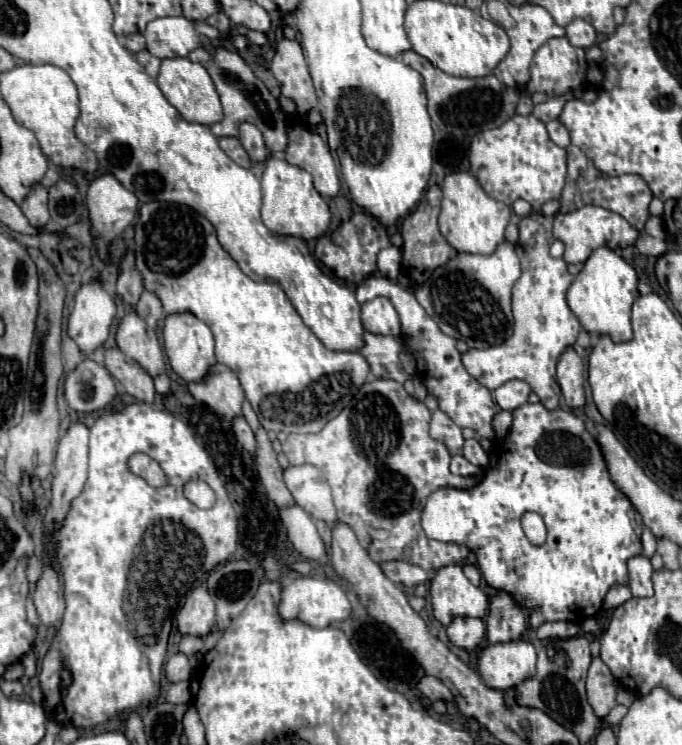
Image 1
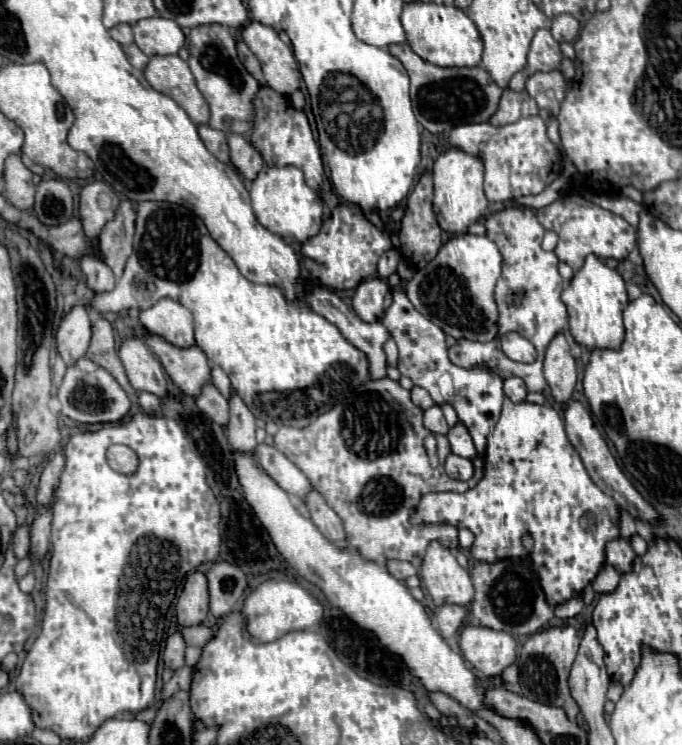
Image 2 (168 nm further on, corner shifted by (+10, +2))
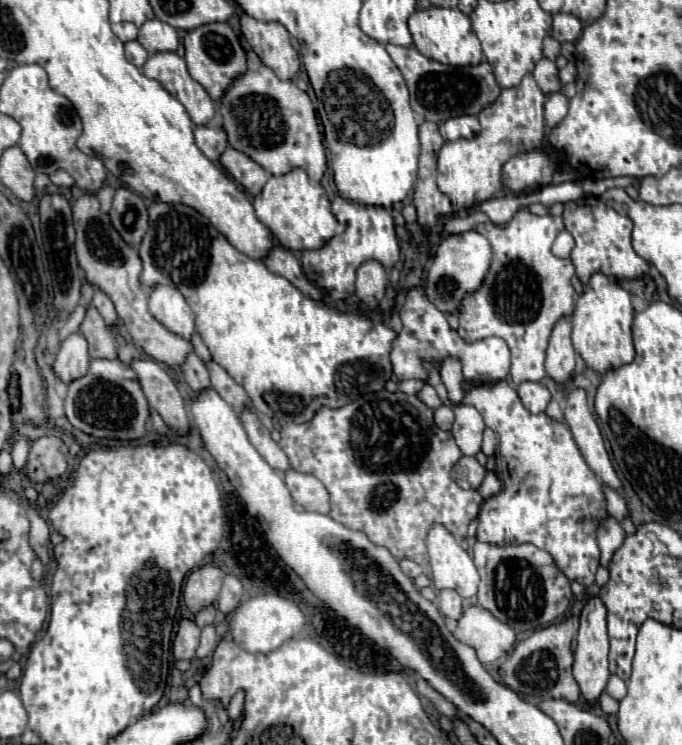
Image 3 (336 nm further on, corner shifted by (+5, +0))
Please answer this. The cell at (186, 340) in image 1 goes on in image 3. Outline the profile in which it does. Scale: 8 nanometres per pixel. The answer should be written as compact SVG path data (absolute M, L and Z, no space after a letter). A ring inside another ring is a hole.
M153 287L149 293L149 313L171 333L187 341L195 335L195 315L175 287Z

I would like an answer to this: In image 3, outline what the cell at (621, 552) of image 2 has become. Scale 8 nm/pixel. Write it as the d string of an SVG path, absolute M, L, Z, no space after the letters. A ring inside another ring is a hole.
M609 517L607 521L603 521L599 525L599 531L597 531L597 543L599 543L599 549L601 549L601 565L607 567L609 561L613 559L615 551L623 545L625 541L625 531L623 527L613 519Z

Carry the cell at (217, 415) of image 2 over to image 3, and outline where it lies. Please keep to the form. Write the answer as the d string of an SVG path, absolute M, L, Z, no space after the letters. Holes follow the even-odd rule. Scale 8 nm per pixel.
M191 353L187 357L187 361L183 363L183 375L185 375L185 381L189 383L191 391L195 393L203 393L205 389L211 387L211 377L209 377L209 371L205 367L205 363L195 355Z

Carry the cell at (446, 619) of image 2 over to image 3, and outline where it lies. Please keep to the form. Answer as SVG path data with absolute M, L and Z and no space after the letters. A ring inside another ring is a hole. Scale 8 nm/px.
M441 591L439 593L439 609L445 617L459 619L463 615L463 599L455 591Z

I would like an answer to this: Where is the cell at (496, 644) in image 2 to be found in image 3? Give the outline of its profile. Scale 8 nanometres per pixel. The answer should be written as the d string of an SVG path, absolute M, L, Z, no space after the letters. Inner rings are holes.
M469 607L463 611L455 637L473 647L483 665L495 663L515 645L515 631L505 623L499 623L499 619L481 607Z

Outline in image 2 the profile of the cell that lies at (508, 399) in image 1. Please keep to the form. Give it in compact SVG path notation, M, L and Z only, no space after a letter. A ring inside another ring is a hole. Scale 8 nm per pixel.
M510 377L510 379L506 379L506 381L504 381L504 395L510 397L514 403L526 401L526 395L528 395L526 383L524 383L520 377Z

